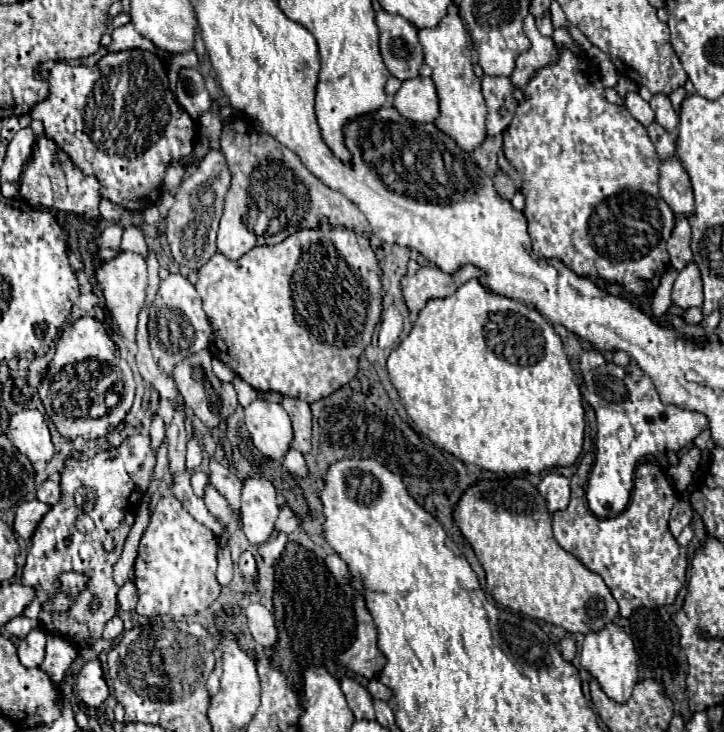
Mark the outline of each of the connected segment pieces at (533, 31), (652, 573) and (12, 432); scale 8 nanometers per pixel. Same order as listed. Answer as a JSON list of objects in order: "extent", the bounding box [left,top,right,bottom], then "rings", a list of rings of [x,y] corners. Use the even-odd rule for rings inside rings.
[{"extent":[511,14,561,86],"rings":[[[531,14],[525,18],[525,34],[531,40],[531,50],[517,58],[517,66],[511,74],[513,86],[525,86],[541,68],[545,68],[545,64],[553,64],[553,60],[557,60],[557,52],[561,52],[553,38],[539,34]]]},{"extent":[553,454,687,616],"rings":[[[585,454],[579,462],[577,472],[571,476],[571,502],[565,510],[553,514],[553,534],[557,544],[577,556],[591,572],[597,572],[603,576],[605,584],[611,588],[613,598],[619,604],[621,616],[629,616],[631,610],[637,606],[669,606],[675,602],[677,592],[681,590],[685,582],[685,570],[687,570],[687,550],[677,544],[677,540],[671,536],[667,528],[669,512],[673,504],[677,502],[677,496],[672,484],[667,482],[665,472],[657,464],[641,464],[635,472],[635,488],[633,496],[629,500],[629,506],[615,518],[597,518],[587,506],[587,498],[583,494],[583,472],[591,470],[591,454]]]},{"extent":[7,410,53,464],"rings":[[[21,410],[13,414],[7,436],[33,464],[49,462],[53,456],[53,442],[47,420],[39,410]]]}]

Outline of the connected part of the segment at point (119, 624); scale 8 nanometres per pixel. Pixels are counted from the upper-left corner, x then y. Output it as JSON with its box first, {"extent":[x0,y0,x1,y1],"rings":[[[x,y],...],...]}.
{"extent":[103,616,123,642],"rings":[[[113,616],[113,618],[107,622],[105,630],[103,630],[103,640],[113,642],[113,640],[117,640],[117,638],[121,636],[121,632],[123,632],[123,620],[121,620],[119,616]]]}

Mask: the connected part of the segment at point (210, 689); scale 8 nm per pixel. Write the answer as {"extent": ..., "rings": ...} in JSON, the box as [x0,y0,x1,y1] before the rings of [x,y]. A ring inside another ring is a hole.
{"extent":[207,648,221,698],"rings":[[[219,648],[215,650],[215,658],[217,658],[217,666],[215,666],[215,670],[211,672],[211,676],[207,680],[207,694],[209,694],[209,698],[219,692],[219,676],[221,676],[221,650]]]}

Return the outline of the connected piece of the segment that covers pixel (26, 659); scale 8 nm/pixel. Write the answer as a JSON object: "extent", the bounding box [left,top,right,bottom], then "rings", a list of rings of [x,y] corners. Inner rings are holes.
{"extent":[17,630,47,668],"rings":[[[33,630],[25,638],[19,640],[17,652],[19,652],[19,660],[25,668],[35,668],[43,662],[43,658],[45,658],[45,638],[47,638],[45,632]]]}

